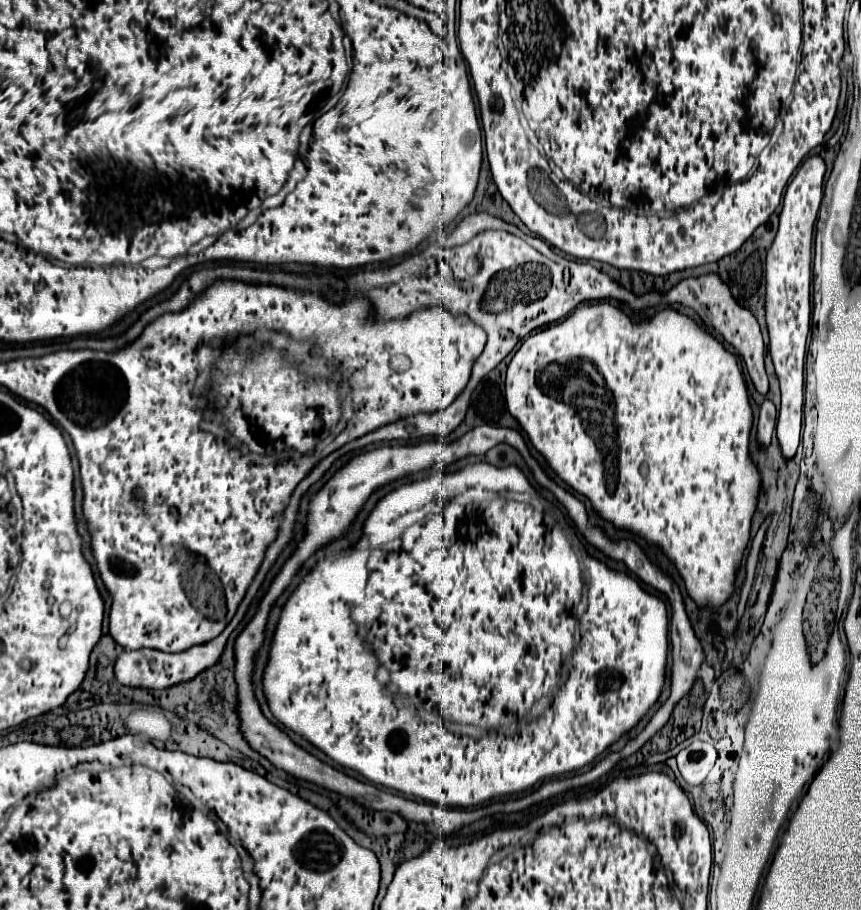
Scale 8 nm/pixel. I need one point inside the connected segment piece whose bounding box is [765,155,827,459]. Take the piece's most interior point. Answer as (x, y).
(788, 265)

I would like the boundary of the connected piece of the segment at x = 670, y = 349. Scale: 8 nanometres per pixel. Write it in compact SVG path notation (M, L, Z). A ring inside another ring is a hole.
M607 303L591 307L581 305L565 321L541 329L523 341L523 345L517 349L507 367L505 397L509 413L521 423L533 447L543 453L543 457L555 469L555 473L575 491L583 493L603 519L611 521L615 527L629 529L629 532L644 541L648 548L659 549L669 557L675 563L679 575L685 579L687 593L695 599L697 605L719 607L729 599L729 595L733 593L735 571L741 563L743 549L749 543L749 529L757 505L761 479L755 465L749 459L749 431L753 423L753 411L749 405L745 379L737 359L729 351L725 351L725 347L713 335L703 331L693 319L673 309L659 311L653 319L647 321L633 321L621 309L611 307Z

